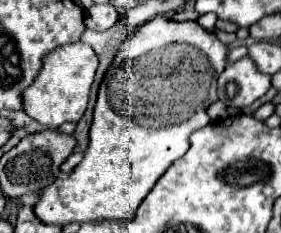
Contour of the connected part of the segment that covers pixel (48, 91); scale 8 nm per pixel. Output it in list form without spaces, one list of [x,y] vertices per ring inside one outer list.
[[[84,42],[66,44],[62,48],[52,50],[50,56],[44,58],[44,66],[36,76],[34,84],[24,92],[26,114],[52,130],[56,130],[64,122],[78,124],[88,106],[90,86],[94,82],[96,68],[98,68],[98,56]]]

